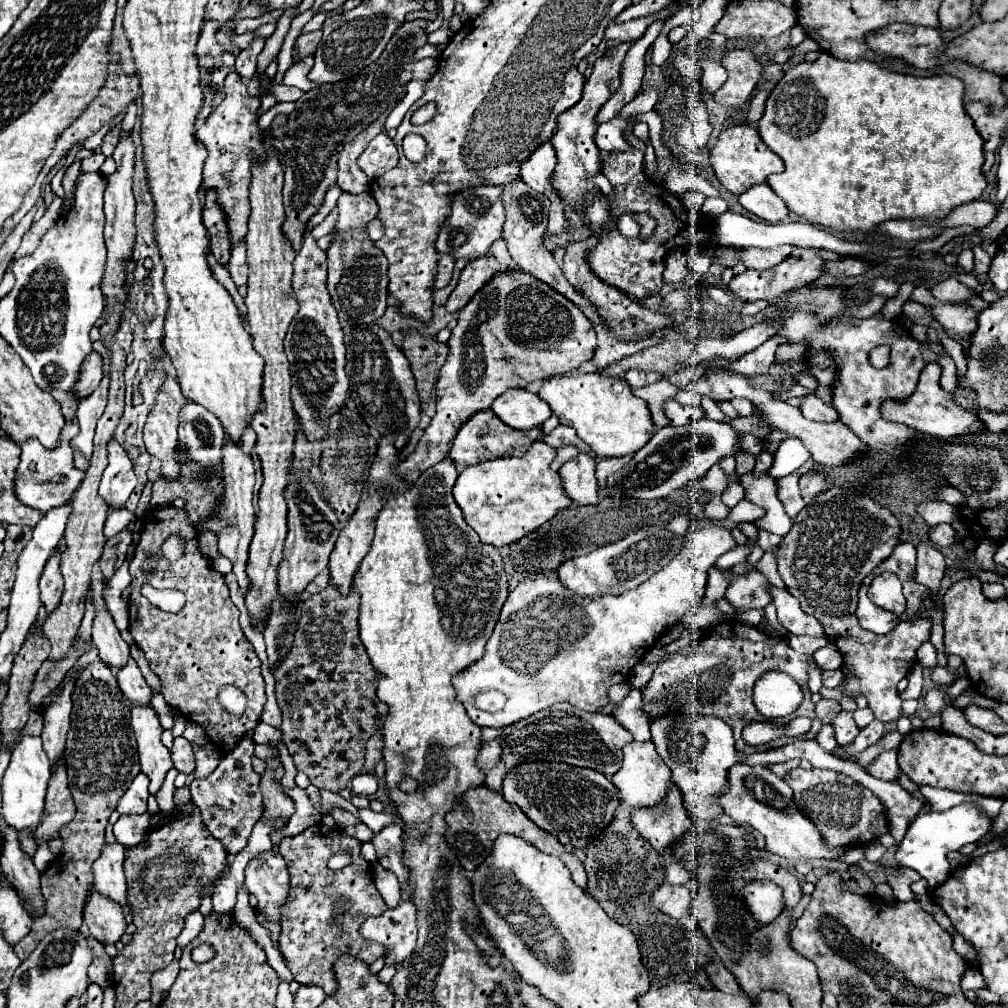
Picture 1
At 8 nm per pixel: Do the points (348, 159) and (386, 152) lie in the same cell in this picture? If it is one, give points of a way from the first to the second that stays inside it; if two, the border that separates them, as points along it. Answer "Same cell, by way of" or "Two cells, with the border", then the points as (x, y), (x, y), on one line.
Two cells, with the border (370, 181), (366, 173), (358, 165), (358, 159), (363, 150), (371, 143), (371, 140), (381, 133)

